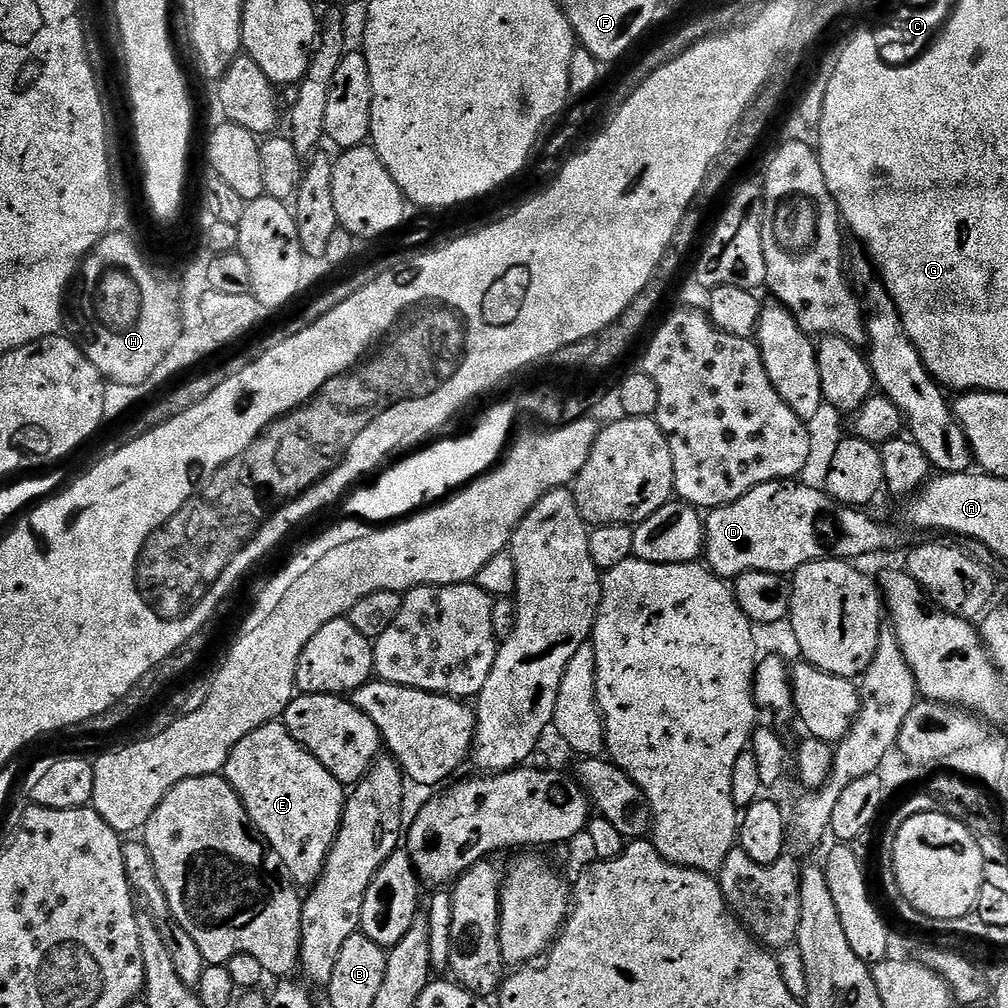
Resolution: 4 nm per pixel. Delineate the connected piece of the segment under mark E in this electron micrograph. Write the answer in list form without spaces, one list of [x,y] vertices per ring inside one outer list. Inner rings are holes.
[[[280,722],[264,724],[246,734],[234,746],[222,775],[239,794],[258,831],[286,862],[286,870],[290,870],[297,885],[315,884],[340,829],[345,785],[337,782],[334,774],[311,756]]]

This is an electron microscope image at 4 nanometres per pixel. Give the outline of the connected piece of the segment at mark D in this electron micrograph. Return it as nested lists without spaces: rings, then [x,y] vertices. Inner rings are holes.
[[[796,478],[766,482],[726,506],[711,509],[704,520],[707,567],[721,578],[735,578],[743,572],[792,574],[811,560],[856,562],[859,556],[892,552],[907,542],[907,527],[875,520],[868,510],[839,504],[827,491],[800,482]]]

